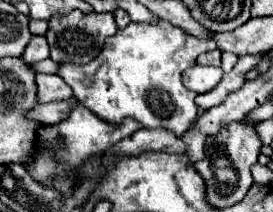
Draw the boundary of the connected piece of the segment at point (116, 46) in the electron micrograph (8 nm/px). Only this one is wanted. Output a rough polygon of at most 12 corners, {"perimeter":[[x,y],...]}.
{"perimeter":[[168,21],[130,23],[56,71],[102,121],[182,135],[182,73],[214,51]]}

